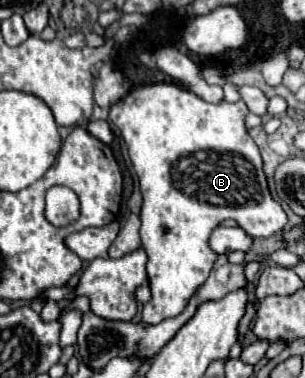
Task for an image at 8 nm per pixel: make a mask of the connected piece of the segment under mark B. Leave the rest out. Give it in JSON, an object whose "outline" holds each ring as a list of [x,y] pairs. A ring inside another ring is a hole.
{"outline":[[[151,84],[151,86],[141,86],[141,88],[133,88],[123,100],[119,100],[117,104],[113,104],[111,112],[109,112],[109,118],[111,122],[121,130],[125,142],[127,142],[127,148],[129,148],[129,156],[131,156],[131,162],[135,166],[135,172],[139,176],[139,184],[141,184],[141,194],[143,194],[143,204],[141,204],[141,244],[149,256],[149,262],[147,262],[147,276],[149,276],[149,288],[151,288],[151,300],[145,304],[143,308],[143,322],[145,324],[159,324],[161,320],[165,318],[173,318],[177,314],[183,312],[185,304],[189,302],[189,298],[193,296],[193,292],[197,292],[197,288],[207,280],[215,260],[219,258],[211,248],[209,248],[209,236],[213,232],[215,226],[219,226],[223,220],[227,218],[233,218],[237,220],[237,224],[249,232],[253,238],[267,238],[267,236],[273,236],[277,232],[281,232],[287,224],[287,214],[285,210],[281,208],[279,202],[273,200],[271,192],[269,192],[269,186],[267,186],[267,176],[263,172],[263,160],[261,160],[261,154],[259,154],[259,148],[257,144],[253,142],[253,138],[247,134],[245,130],[245,116],[247,116],[247,106],[243,100],[235,102],[235,104],[229,104],[229,102],[221,102],[221,104],[209,104],[205,100],[201,100],[197,94],[193,94],[191,90],[187,88],[179,88],[177,84]],[[199,152],[199,162],[179,162],[181,158],[187,158],[187,156],[195,156]]]}

